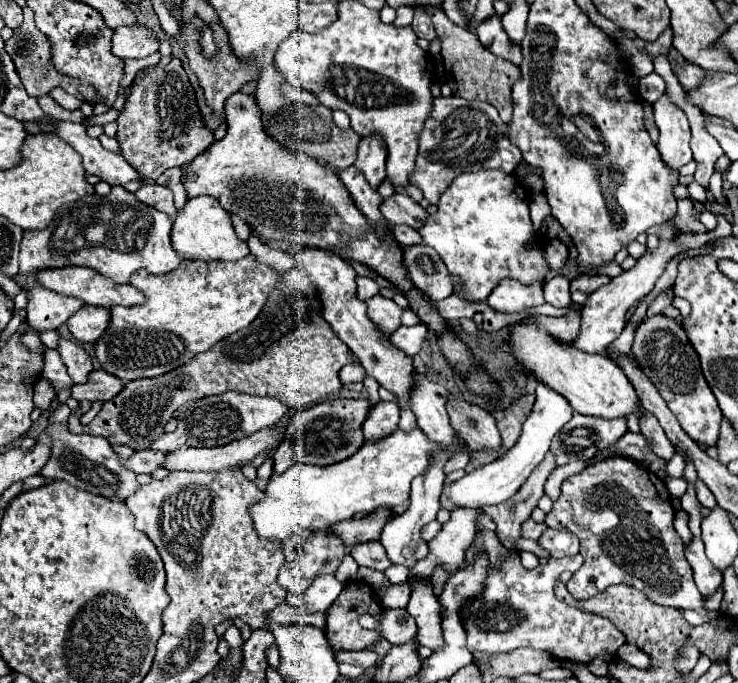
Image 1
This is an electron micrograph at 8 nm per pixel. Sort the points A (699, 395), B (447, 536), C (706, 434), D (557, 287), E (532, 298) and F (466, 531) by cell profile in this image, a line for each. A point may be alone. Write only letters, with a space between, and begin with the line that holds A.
A C
B F
D
E

